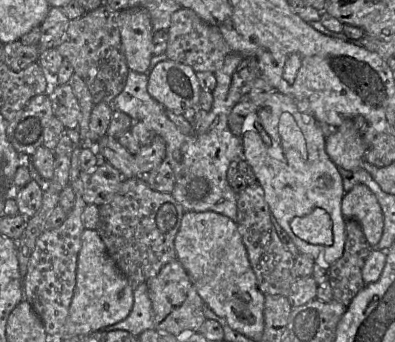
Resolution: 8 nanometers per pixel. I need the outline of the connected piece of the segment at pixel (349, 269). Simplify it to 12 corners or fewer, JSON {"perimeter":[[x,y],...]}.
{"perimeter":[[346,219],[344,252],[328,268],[333,300],[345,308],[366,285],[372,249]]}

